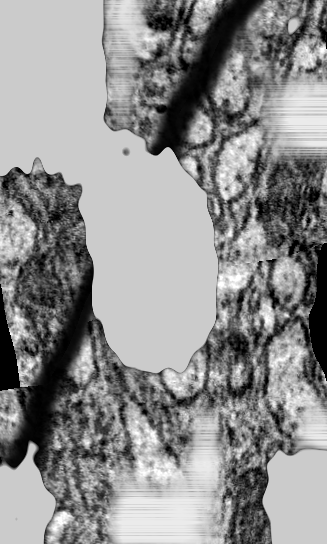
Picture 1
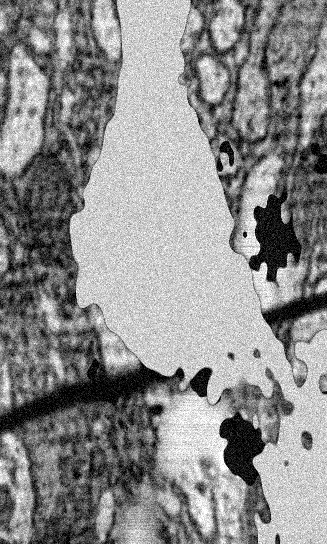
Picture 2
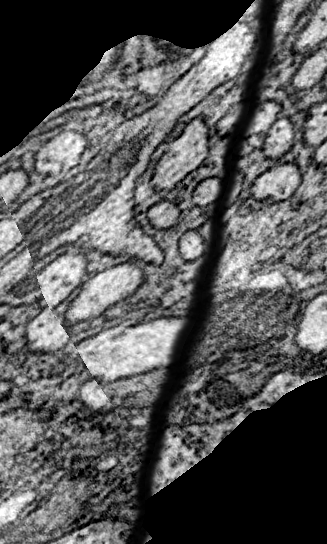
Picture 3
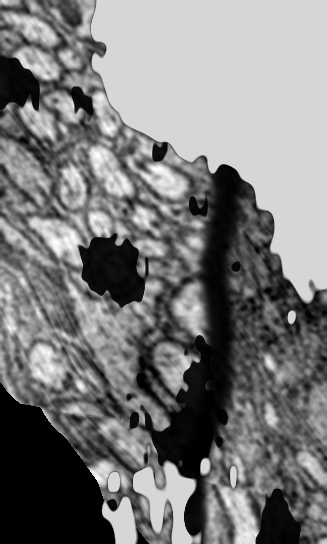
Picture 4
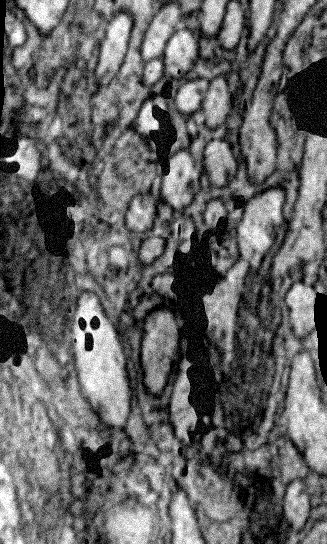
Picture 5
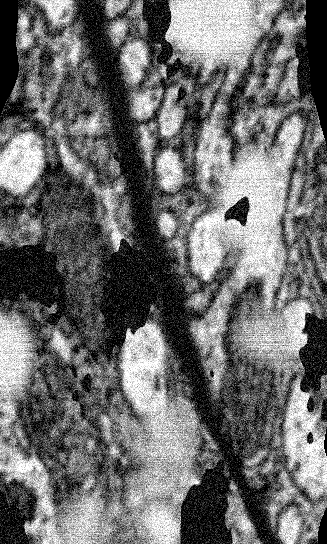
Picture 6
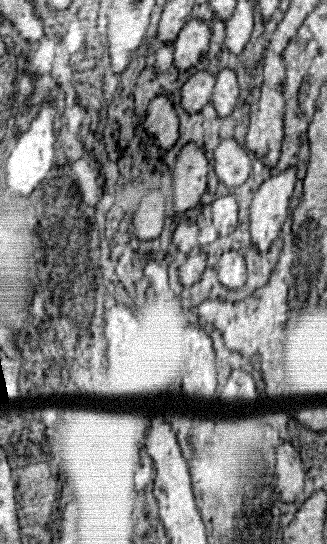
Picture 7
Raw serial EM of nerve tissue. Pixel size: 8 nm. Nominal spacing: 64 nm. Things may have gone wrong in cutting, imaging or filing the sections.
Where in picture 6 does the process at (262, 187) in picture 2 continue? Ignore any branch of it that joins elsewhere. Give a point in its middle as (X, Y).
(210, 237)

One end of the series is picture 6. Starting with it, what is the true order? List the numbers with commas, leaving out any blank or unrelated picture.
6, 5, 3, 7, 4, 1, 2

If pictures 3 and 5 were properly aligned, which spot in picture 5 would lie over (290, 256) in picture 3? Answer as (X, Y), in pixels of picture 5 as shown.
(89, 150)

